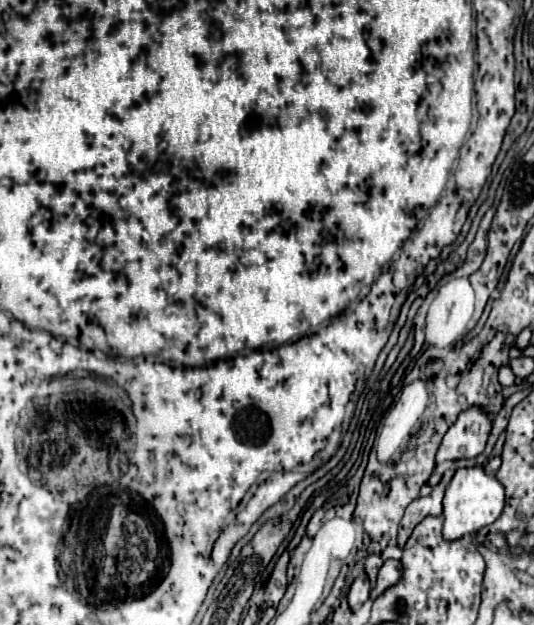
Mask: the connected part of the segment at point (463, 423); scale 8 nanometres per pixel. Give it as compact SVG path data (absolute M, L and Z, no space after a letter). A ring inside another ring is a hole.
M470 407L468 411L460 413L456 423L444 435L444 441L436 453L436 463L480 455L486 447L490 429L490 415L480 407Z

